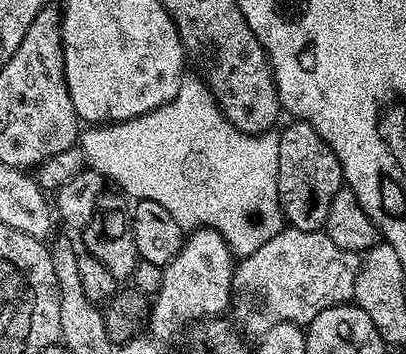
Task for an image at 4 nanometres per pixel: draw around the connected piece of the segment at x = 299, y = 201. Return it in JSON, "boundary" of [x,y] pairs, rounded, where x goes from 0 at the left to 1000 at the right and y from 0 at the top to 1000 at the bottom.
{"boundary":[[[714,345],[704,364],[685,373],[690,401],[690,480],[685,483],[685,579],[695,585],[702,630],[729,650],[751,655],[786,653],[800,636],[808,616],[808,593],[818,582],[818,559],[847,525],[842,506],[842,472],[808,401],[768,367],[764,350]]]}

